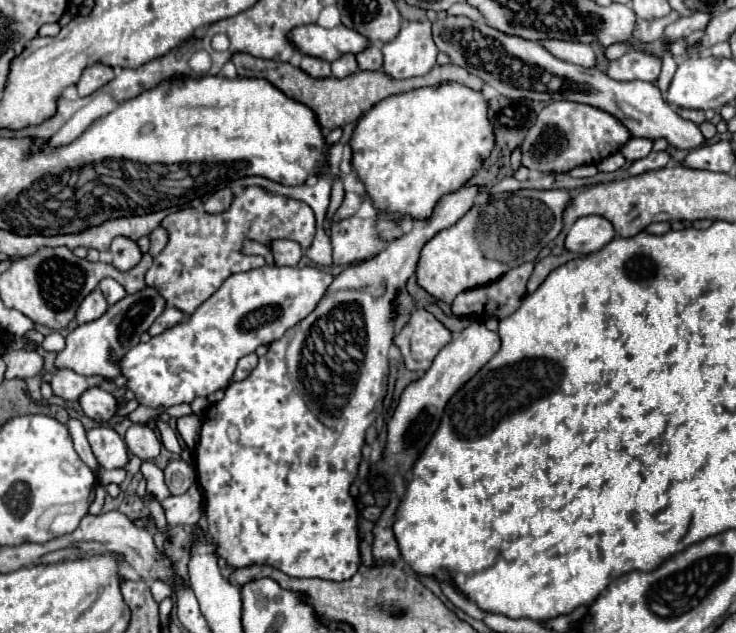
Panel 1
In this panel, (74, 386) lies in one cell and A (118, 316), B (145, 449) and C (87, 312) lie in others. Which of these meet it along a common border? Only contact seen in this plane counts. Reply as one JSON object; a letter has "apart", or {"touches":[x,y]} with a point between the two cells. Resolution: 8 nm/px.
{"A":{"touches":[82,374]},"B":"apart","C":"apart"}

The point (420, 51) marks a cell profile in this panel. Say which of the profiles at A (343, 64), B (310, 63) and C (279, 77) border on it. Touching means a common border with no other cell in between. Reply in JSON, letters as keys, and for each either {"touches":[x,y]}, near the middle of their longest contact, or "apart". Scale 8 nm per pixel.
{"A":"apart","B":"apart","C":{"touches":[405,78]}}

